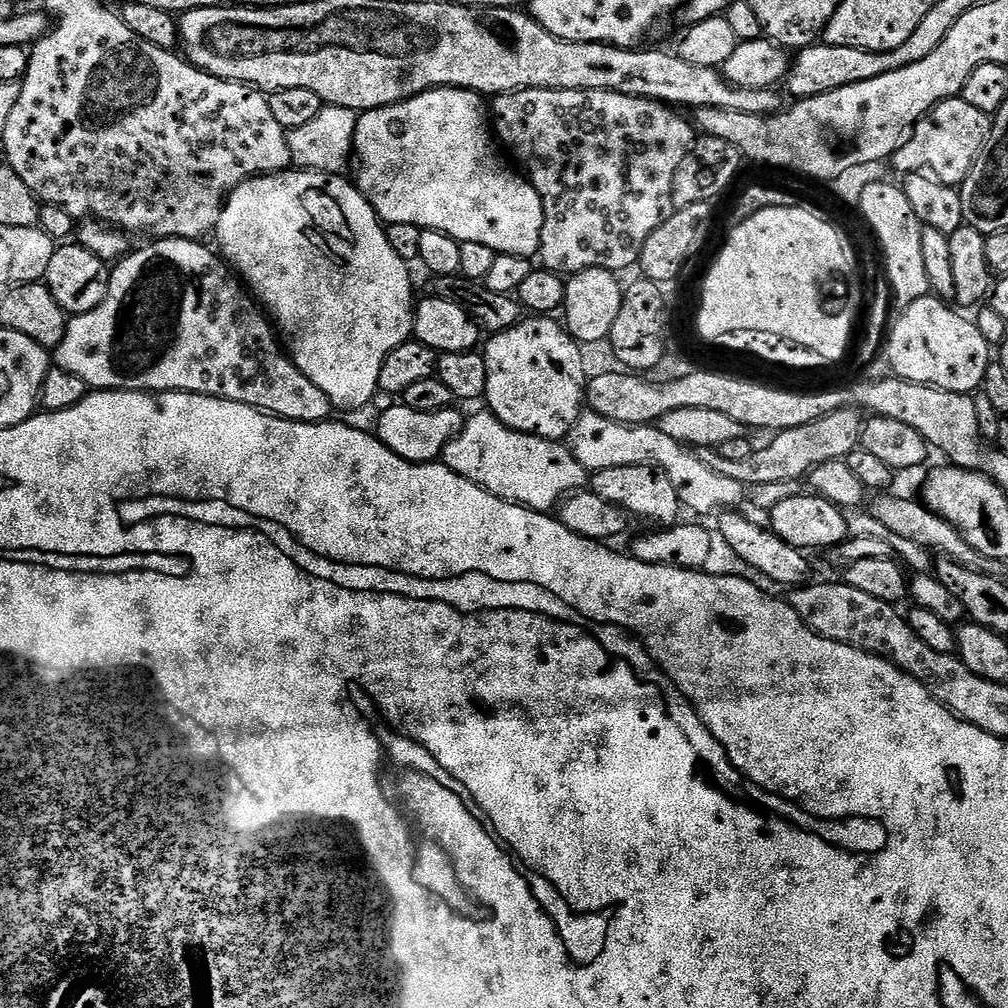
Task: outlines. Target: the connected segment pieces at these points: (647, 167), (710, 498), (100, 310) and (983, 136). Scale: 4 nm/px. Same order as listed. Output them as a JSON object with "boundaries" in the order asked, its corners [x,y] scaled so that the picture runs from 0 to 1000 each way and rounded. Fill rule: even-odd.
{"boundaries":[[[[523,87],[517,91],[500,91],[487,100],[486,119],[490,124],[491,138],[497,144],[500,142],[512,154],[513,161],[517,163],[515,166],[522,172],[524,182],[532,186],[533,192],[538,196],[540,223],[538,224],[534,258],[540,261],[537,263],[543,269],[566,272],[582,266],[600,266],[615,272],[618,271],[618,266],[623,266],[626,262],[627,265],[634,263],[637,244],[641,244],[641,236],[645,236],[645,232],[649,232],[649,228],[653,228],[653,224],[657,224],[657,220],[661,220],[661,216],[669,209],[667,201],[669,173],[673,173],[673,165],[677,165],[677,157],[681,157],[684,147],[688,142],[688,124],[684,120],[683,124],[674,114],[678,115],[670,106],[654,103],[651,99],[642,99],[601,89]]],[[[580,407],[576,409],[573,419],[569,419],[562,439],[583,470],[605,466],[605,462],[647,460],[650,464],[659,464],[661,470],[665,470],[665,478],[669,478],[673,486],[676,501],[694,512],[733,505],[738,496],[740,481],[729,474],[720,474],[720,470],[704,466],[704,462],[700,462],[700,458],[696,458],[696,454],[688,445],[669,438],[665,431],[657,431],[651,421],[618,421],[597,415],[597,411],[592,409]]],[[[152,237],[144,246],[128,249],[110,267],[107,275],[107,291],[97,306],[89,308],[80,313],[71,313],[67,319],[67,326],[62,335],[59,345],[55,346],[54,353],[58,356],[59,364],[69,367],[69,371],[77,371],[81,379],[87,381],[88,386],[104,389],[145,389],[158,391],[161,389],[188,389],[220,395],[228,399],[243,401],[255,405],[257,409],[264,409],[272,413],[279,413],[282,417],[292,419],[308,419],[317,421],[330,412],[329,397],[296,367],[290,354],[280,344],[267,314],[260,309],[259,303],[248,293],[247,287],[232,273],[231,267],[213,249],[201,246],[201,241],[192,238],[157,238]]],[[[955,97],[937,99],[924,107],[920,115],[909,120],[909,126],[904,128],[903,134],[889,151],[887,162],[893,173],[924,172],[937,183],[951,185],[977,150],[981,134],[981,112],[962,105],[962,101]]]]}

